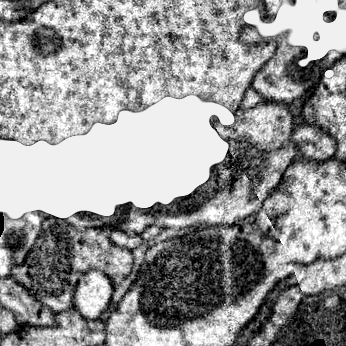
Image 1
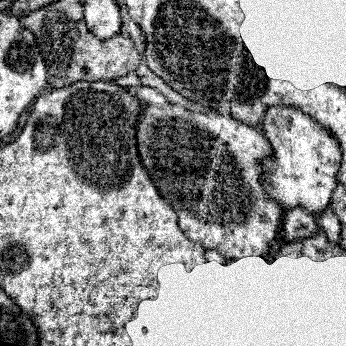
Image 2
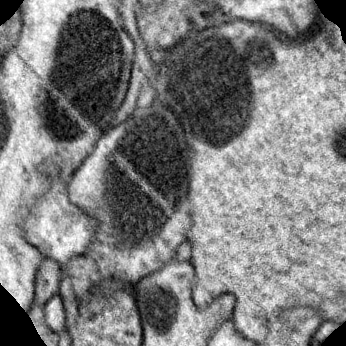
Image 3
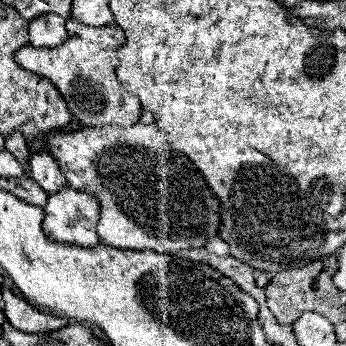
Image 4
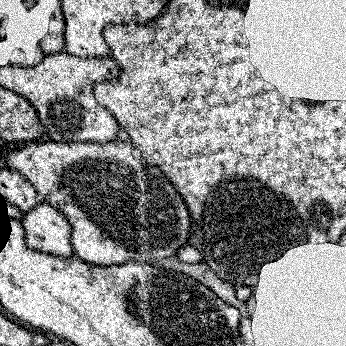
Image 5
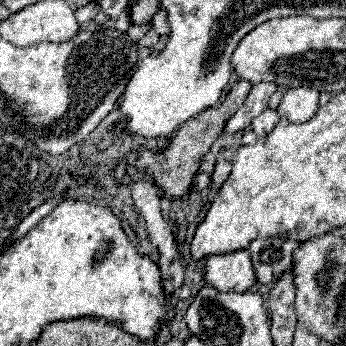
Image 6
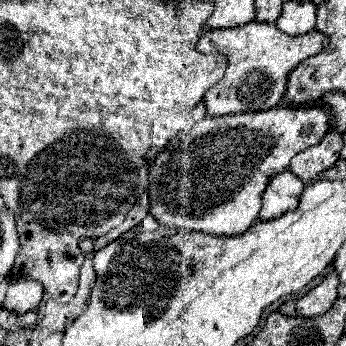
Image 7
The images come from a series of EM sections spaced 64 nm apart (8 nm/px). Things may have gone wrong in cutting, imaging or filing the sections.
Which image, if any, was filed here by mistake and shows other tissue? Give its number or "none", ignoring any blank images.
6

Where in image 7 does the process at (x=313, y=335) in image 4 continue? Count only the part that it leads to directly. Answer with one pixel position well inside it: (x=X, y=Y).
(x=23, y=296)

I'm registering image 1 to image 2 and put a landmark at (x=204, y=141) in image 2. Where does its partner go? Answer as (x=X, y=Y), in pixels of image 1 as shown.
(x=210, y=193)

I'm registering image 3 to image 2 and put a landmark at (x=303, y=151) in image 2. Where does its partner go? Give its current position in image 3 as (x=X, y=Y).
(x=49, y=210)

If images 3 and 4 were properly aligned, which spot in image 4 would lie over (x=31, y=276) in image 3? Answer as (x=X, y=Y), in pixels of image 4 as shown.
(x=17, y=205)

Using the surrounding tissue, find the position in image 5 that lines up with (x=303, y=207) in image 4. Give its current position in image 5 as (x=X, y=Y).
(x=283, y=215)

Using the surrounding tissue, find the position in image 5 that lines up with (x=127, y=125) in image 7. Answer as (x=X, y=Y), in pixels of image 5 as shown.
(x=198, y=179)

